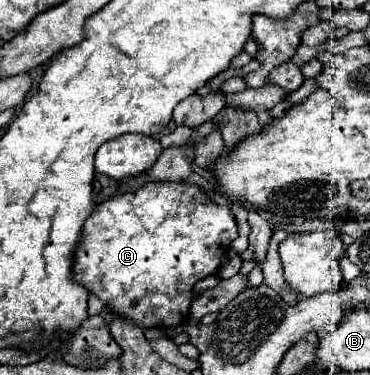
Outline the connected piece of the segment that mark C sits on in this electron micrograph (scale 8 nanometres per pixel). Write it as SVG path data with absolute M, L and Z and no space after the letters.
M150 181L150 183L142 185L140 189L126 191L122 195L114 195L114 197L102 201L96 207L96 213L84 225L84 241L80 241L80 247L74 253L74 275L76 275L76 281L82 281L84 287L88 287L88 291L96 293L112 309L112 313L118 313L122 317L134 319L140 325L144 325L146 329L148 327L170 327L170 325L176 325L176 323L186 321L188 309L190 309L190 303L192 303L192 289L194 289L196 281L200 281L200 279L204 279L208 275L218 273L220 259L226 255L230 243L236 237L238 237L238 227L236 227L236 219L234 219L230 207L228 205L214 203L208 197L208 193L202 191L200 185L188 183L188 181Z

